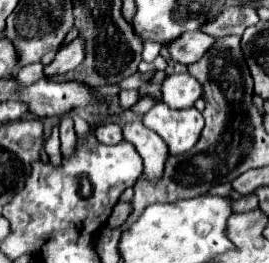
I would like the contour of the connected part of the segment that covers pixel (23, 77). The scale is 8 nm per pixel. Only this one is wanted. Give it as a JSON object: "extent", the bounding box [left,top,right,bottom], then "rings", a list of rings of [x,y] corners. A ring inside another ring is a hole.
{"extent":[17,63,43,85],"rings":[[[31,63],[31,65],[25,65],[25,67],[21,67],[19,69],[19,73],[17,73],[17,81],[21,83],[21,85],[31,85],[31,83],[35,83],[35,81],[39,81],[39,79],[43,79],[43,63]]]}

